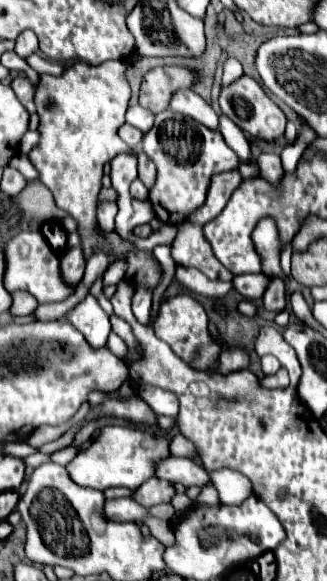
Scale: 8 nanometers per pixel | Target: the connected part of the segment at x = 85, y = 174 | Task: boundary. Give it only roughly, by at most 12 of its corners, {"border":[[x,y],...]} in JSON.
{"border":[[76,61],[36,87],[30,161],[78,221],[82,249],[125,260],[98,232],[102,167],[118,137],[128,61]]}

